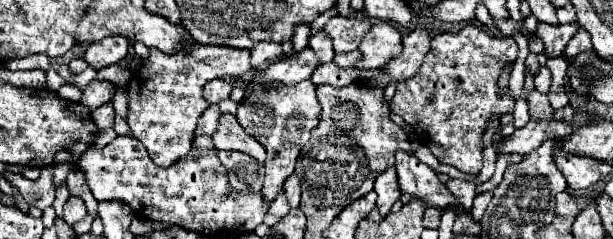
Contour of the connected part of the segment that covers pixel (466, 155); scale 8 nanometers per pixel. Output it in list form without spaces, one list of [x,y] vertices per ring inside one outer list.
[[[468,23],[458,33],[440,33],[432,39],[430,53],[426,55],[426,61],[422,63],[420,71],[396,85],[396,95],[392,97],[390,109],[392,113],[400,115],[412,129],[416,131],[416,137],[420,143],[424,143],[440,163],[452,165],[464,173],[476,175],[482,167],[482,133],[486,129],[486,123],[492,115],[510,113],[514,109],[514,99],[510,93],[500,97],[498,91],[498,75],[502,65],[506,61],[516,61],[518,47],[512,37],[494,37],[486,33],[480,25]]]

